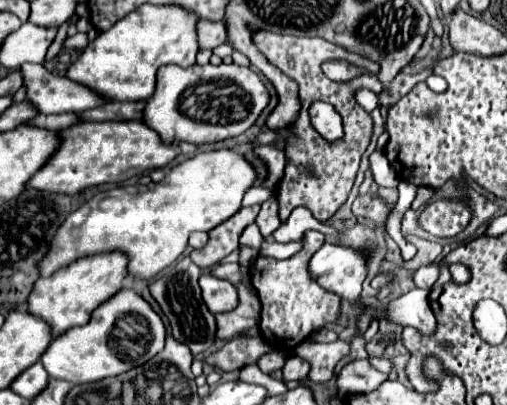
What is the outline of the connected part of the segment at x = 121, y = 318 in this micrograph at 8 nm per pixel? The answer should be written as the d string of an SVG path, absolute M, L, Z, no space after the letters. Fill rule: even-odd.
M121 289L101 303L87 325L71 327L65 335L51 341L41 355L41 363L53 379L63 379L73 385L93 383L107 377L117 377L135 365L147 363L165 345L165 325L151 305L133 289ZM115 327L115 337L111 335Z

